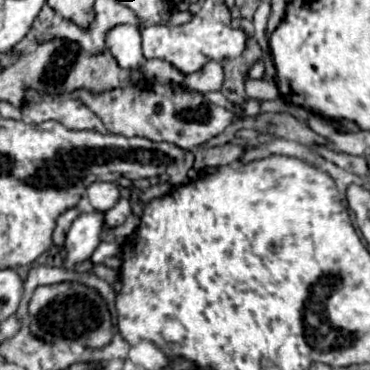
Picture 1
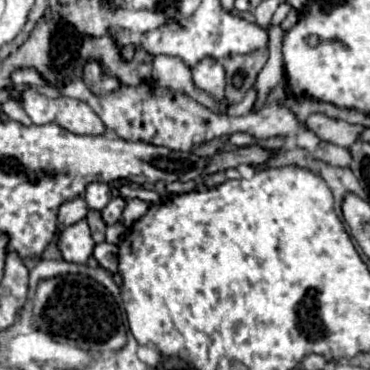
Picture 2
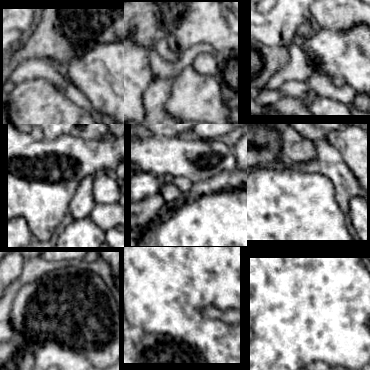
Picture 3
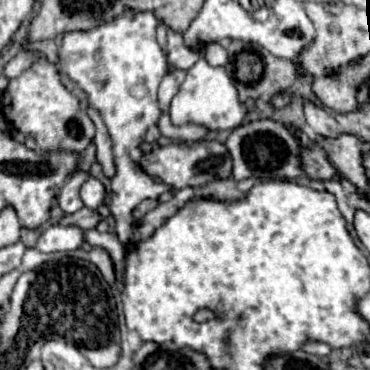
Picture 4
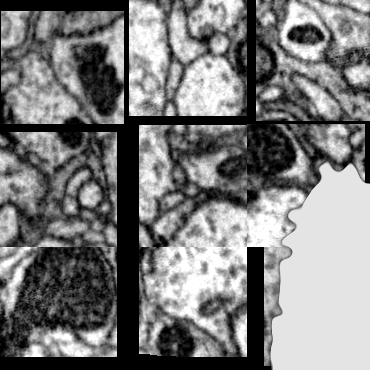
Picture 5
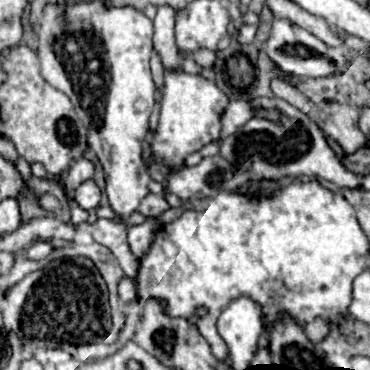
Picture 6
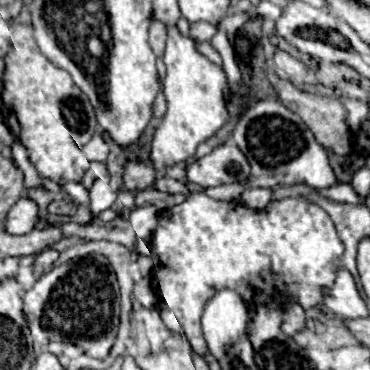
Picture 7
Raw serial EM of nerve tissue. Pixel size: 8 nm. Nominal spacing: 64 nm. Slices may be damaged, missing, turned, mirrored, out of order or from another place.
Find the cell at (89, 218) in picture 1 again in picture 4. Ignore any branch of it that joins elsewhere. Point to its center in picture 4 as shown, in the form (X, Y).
(59, 238)

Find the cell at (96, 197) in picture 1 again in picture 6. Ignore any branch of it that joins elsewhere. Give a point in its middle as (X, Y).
(88, 195)

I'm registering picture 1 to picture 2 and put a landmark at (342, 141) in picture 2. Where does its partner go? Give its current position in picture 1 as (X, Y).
(350, 146)

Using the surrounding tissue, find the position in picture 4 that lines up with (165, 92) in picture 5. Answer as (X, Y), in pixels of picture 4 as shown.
(160, 101)

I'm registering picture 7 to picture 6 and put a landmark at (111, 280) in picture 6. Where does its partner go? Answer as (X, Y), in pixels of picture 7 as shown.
(123, 280)

